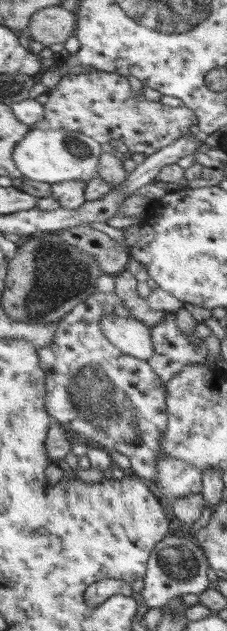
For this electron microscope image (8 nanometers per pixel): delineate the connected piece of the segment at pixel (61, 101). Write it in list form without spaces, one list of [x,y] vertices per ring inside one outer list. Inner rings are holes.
[[[94,71],[75,72],[64,74],[58,84],[48,91],[48,101],[44,106],[44,117],[34,124],[35,129],[46,131],[66,130],[78,134],[85,134],[96,143],[109,143],[116,140],[124,143],[128,148],[128,155],[150,155],[173,144],[180,136],[193,131],[197,127],[197,118],[194,112],[186,106],[171,107],[160,101],[146,99],[142,93],[134,93],[127,77],[118,73]]]

